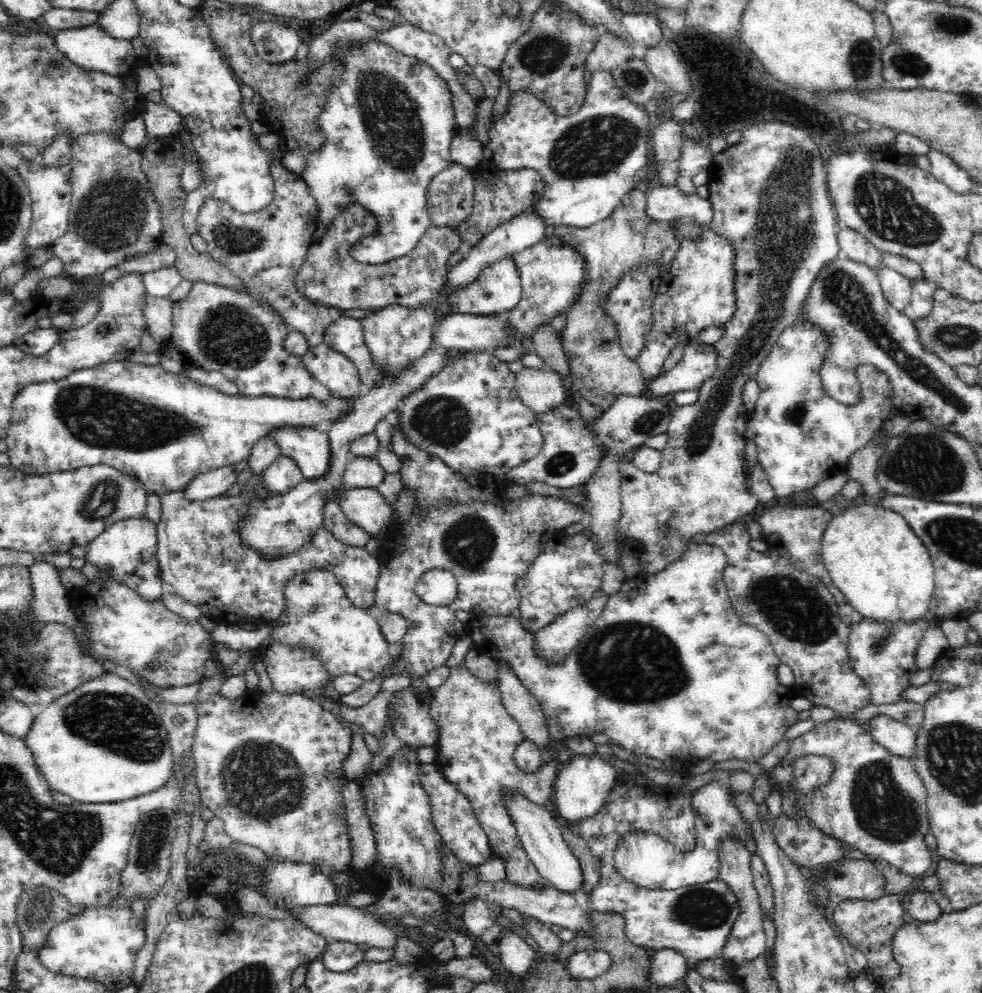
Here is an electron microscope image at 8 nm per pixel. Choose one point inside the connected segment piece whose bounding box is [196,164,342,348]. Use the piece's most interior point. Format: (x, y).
(266, 248)

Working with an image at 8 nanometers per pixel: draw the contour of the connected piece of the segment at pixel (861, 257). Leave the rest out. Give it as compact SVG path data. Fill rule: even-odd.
M842 228L839 241L843 257L860 262L872 271L878 272L878 266L883 262L882 251L876 248L865 236L855 230Z

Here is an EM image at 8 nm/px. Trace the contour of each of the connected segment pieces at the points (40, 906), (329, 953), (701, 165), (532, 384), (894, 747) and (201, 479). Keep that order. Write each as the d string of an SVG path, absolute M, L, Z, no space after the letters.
M46 886L26 890L16 904L16 921L24 937L20 951L39 950L52 928L74 914L84 912L85 908Z
M331 941L324 949L320 959L331 971L349 971L357 962L364 959L364 950L356 943Z
M684 138L681 152L680 176L677 183L680 190L686 194L694 194L696 188L693 188L692 178L707 173L714 156L709 148L702 146L700 142L695 142L692 138Z
M523 367L515 374L516 392L520 401L536 415L553 410L567 398L566 382L560 371L544 367Z
M878 714L870 719L866 728L873 740L888 750L889 754L908 759L915 756L917 732L908 723Z
M235 465L216 467L196 475L192 482L183 488L188 499L207 499L224 494L236 482Z

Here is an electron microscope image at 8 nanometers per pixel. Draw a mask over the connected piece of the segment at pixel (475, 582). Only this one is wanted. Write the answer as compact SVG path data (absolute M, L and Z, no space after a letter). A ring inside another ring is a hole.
M526 494L521 499L504 500L504 504L490 504L480 499L471 503L442 504L431 511L416 511L406 520L402 528L402 542L398 546L384 546L379 557L380 570L377 575L374 608L380 612L402 614L409 623L406 635L401 641L406 673L412 677L411 687L424 688L421 677L437 667L443 666L457 642L454 625L456 611L480 612L486 615L511 615L514 608L520 607L520 591L516 588L519 578L532 566L532 562L544 552L548 540L558 535L567 526L576 524L588 510L578 508L561 498L543 497L539 494ZM429 570L448 570L457 580L456 598L449 606L427 605L415 593L416 582Z

